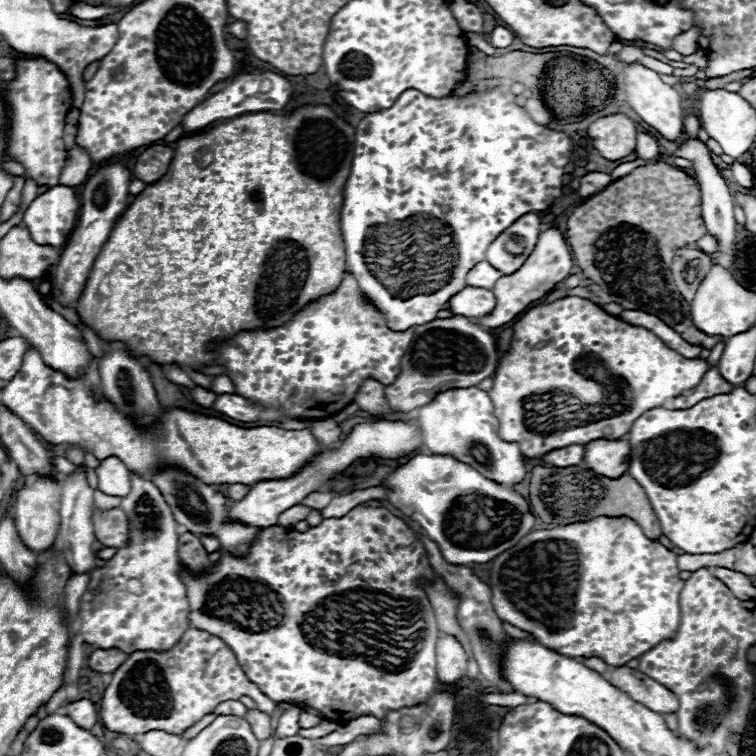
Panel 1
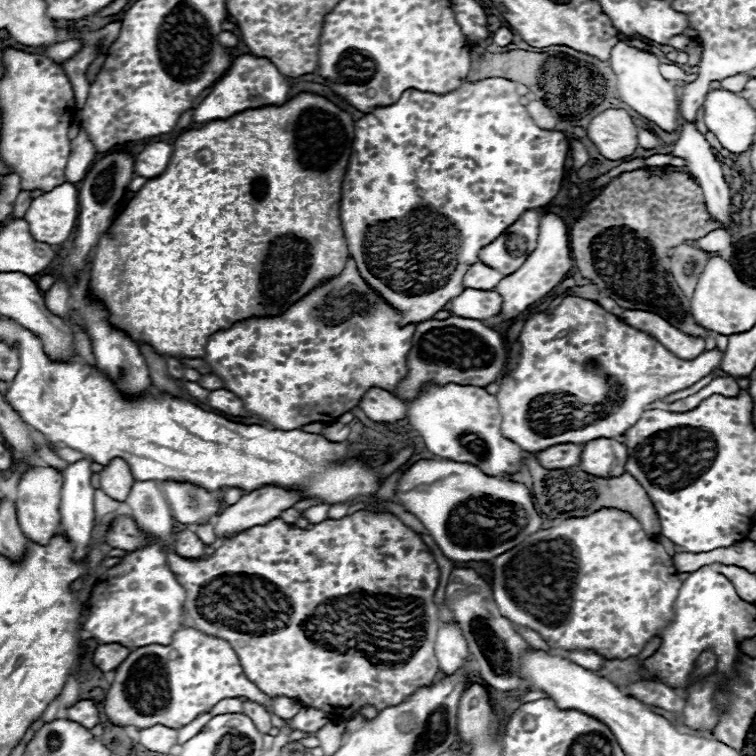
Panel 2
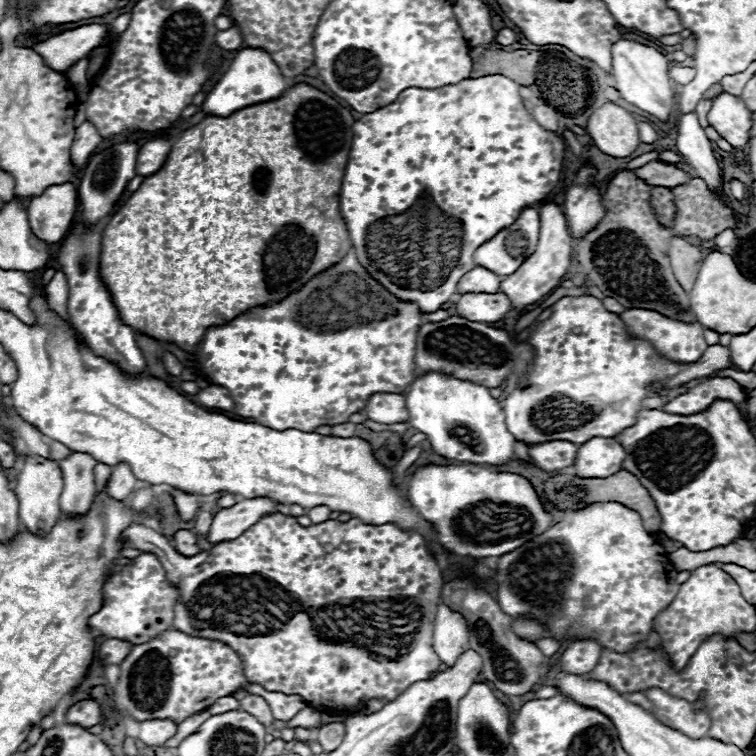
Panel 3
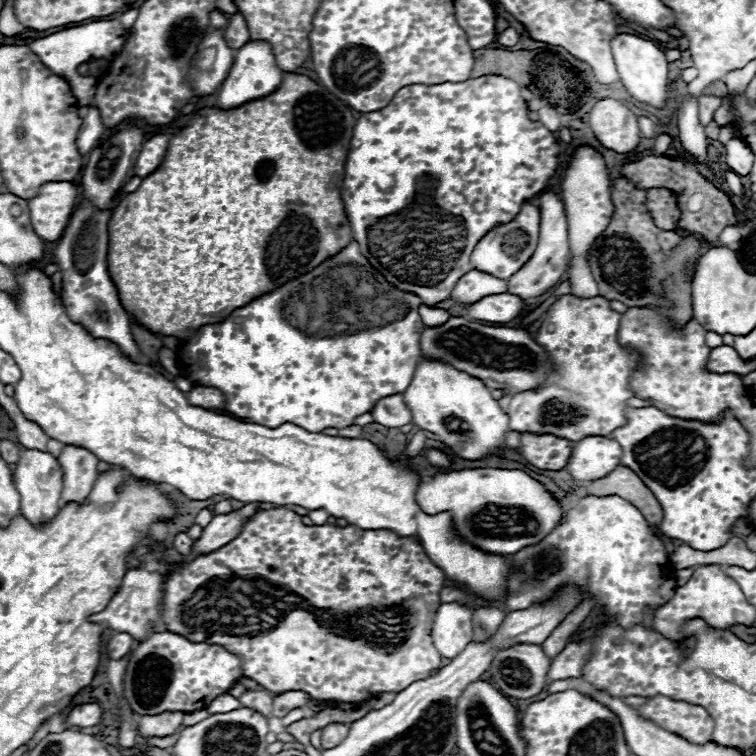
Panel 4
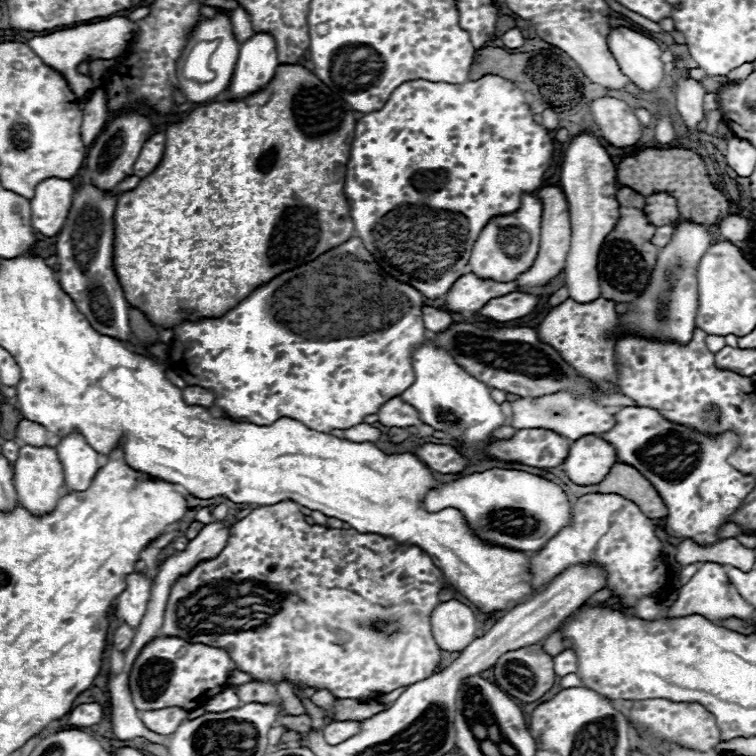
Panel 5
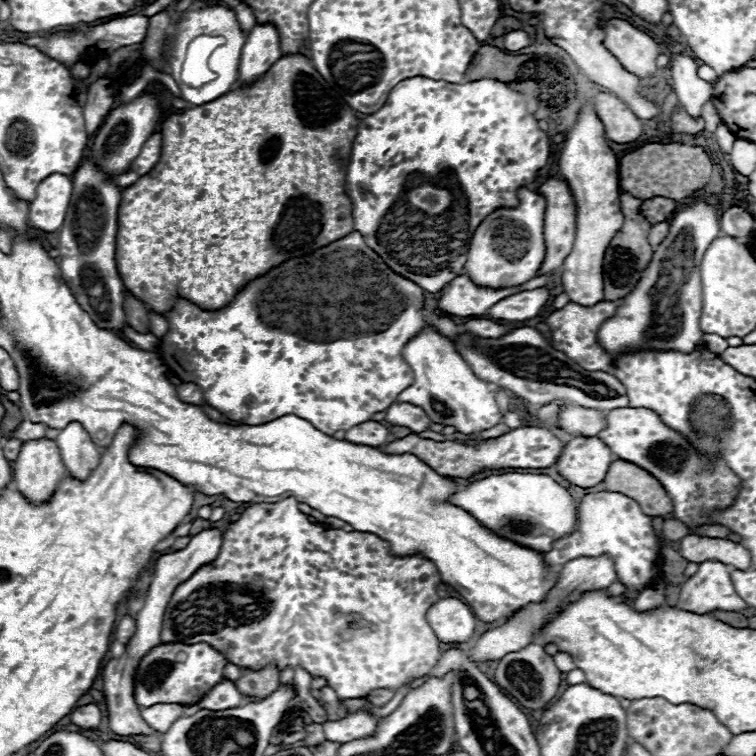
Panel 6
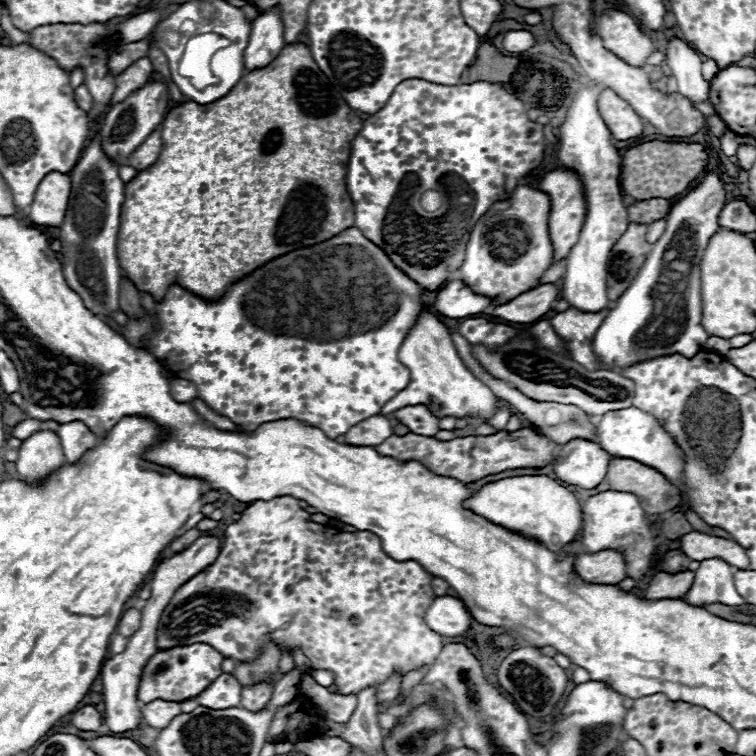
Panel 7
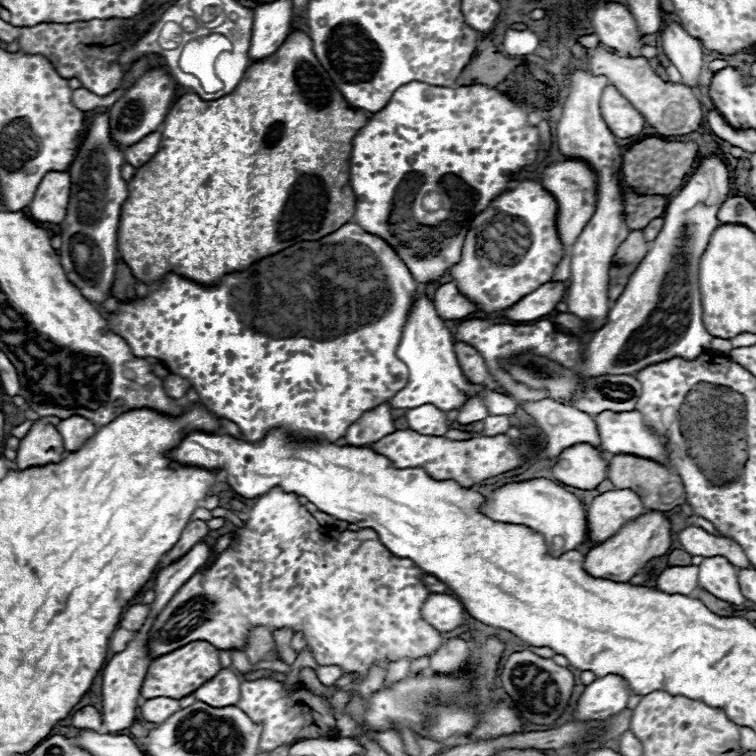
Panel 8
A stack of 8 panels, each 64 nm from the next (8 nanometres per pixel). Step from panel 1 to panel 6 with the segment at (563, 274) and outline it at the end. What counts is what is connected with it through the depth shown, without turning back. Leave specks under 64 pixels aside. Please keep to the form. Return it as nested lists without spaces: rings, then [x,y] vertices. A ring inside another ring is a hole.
[[[550,176],[538,192],[546,198],[544,240],[546,260],[538,274],[554,272],[570,254],[576,238],[576,200],[568,182],[560,176]]]

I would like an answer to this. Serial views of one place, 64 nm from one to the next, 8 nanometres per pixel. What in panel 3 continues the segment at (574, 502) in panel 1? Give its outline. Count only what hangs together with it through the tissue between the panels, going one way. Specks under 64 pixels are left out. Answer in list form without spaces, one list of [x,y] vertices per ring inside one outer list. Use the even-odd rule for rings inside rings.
[[[620,470],[608,478],[572,478],[566,474],[554,476],[550,480],[546,480],[546,490],[542,494],[542,498],[554,506],[554,510],[576,510],[576,506],[584,506],[588,502],[600,502],[600,500],[616,500],[636,512],[640,512],[642,520],[644,520],[644,528],[648,532],[658,532],[660,530],[660,512],[656,508],[656,502],[652,500],[650,492],[640,484],[640,480],[626,472]]]

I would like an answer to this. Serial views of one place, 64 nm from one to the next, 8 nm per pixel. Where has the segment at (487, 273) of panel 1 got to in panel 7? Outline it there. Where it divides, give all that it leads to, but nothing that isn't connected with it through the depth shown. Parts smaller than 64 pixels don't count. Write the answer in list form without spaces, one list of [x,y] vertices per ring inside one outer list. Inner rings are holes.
[[[560,260],[560,262],[556,262],[556,264],[554,264],[546,274],[544,274],[544,278],[540,280],[540,284],[556,282],[556,280],[564,278],[564,274],[566,274],[566,260]],[[452,280],[436,292],[434,308],[438,310],[438,314],[448,318],[468,318],[472,314],[486,312],[490,304],[492,300],[476,296],[474,292],[468,292],[468,288],[460,284],[460,280]]]

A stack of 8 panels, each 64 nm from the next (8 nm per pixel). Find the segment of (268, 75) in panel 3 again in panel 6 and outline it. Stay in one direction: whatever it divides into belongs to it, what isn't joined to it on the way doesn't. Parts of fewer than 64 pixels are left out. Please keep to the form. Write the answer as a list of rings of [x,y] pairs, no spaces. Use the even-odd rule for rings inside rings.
[[[256,24],[246,38],[240,56],[240,78],[238,82],[252,82],[262,76],[278,58],[282,56],[280,50],[280,36],[274,24]]]

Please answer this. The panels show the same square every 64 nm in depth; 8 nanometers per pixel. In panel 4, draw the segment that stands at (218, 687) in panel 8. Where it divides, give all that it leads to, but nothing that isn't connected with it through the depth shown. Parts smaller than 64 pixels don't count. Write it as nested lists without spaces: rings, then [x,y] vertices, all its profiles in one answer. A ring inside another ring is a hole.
[[[222,694],[218,696],[216,700],[212,700],[212,704],[208,704],[206,708],[206,714],[224,714],[224,712],[230,712],[230,710],[236,710],[240,708],[240,702],[238,698],[234,698],[232,694]]]

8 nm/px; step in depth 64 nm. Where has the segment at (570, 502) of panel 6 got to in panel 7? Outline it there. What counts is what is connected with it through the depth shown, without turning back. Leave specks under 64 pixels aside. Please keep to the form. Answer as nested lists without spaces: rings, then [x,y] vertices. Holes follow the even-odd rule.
[[[516,476],[490,482],[466,500],[466,508],[494,524],[540,540],[550,552],[560,552],[578,538],[582,528],[582,506],[578,498],[548,476]]]

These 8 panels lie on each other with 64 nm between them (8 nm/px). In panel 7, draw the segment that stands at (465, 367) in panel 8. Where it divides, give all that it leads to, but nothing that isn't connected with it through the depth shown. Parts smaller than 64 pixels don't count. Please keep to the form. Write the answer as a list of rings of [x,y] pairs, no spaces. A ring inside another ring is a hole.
[[[452,332],[452,340],[454,340],[454,346],[456,346],[456,352],[458,352],[458,356],[462,358],[462,362],[466,364],[466,368],[478,378],[478,380],[482,380],[498,398],[504,398],[504,400],[508,400],[520,414],[524,414],[526,418],[528,418],[528,422],[532,422],[534,426],[538,426],[540,428],[540,432],[546,436],[546,438],[550,438],[552,442],[556,442],[558,446],[564,446],[564,444],[568,444],[570,440],[576,440],[576,438],[582,438],[582,440],[596,440],[596,426],[594,426],[594,422],[590,420],[590,416],[588,414],[584,414],[580,408],[576,408],[576,406],[572,406],[572,404],[556,404],[556,402],[536,402],[536,400],[530,400],[530,398],[526,398],[522,392],[518,392],[516,388],[512,388],[510,384],[506,384],[504,380],[498,380],[498,378],[494,378],[492,374],[488,374],[482,366],[480,366],[480,362],[474,358],[474,354],[472,354],[472,346],[460,336],[460,334],[456,334],[456,332]]]

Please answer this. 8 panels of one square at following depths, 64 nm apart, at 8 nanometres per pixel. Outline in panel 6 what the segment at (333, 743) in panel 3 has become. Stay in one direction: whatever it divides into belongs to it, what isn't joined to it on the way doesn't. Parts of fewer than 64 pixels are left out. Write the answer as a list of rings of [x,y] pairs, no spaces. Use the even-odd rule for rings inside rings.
[[[358,710],[350,714],[344,720],[330,722],[326,720],[324,726],[324,736],[326,740],[332,742],[352,742],[358,738],[370,738],[376,732],[376,716],[372,716],[368,710]]]

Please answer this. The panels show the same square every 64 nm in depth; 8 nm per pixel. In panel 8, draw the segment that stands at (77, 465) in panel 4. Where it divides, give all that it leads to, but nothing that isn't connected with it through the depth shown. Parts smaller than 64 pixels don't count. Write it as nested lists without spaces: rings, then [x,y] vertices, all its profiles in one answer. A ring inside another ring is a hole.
[[[72,414],[58,424],[58,432],[64,440],[66,452],[74,452],[76,448],[80,448],[80,444],[84,444],[84,440],[88,440],[88,436],[92,436],[96,430],[98,428],[92,424],[92,420],[78,414]]]

